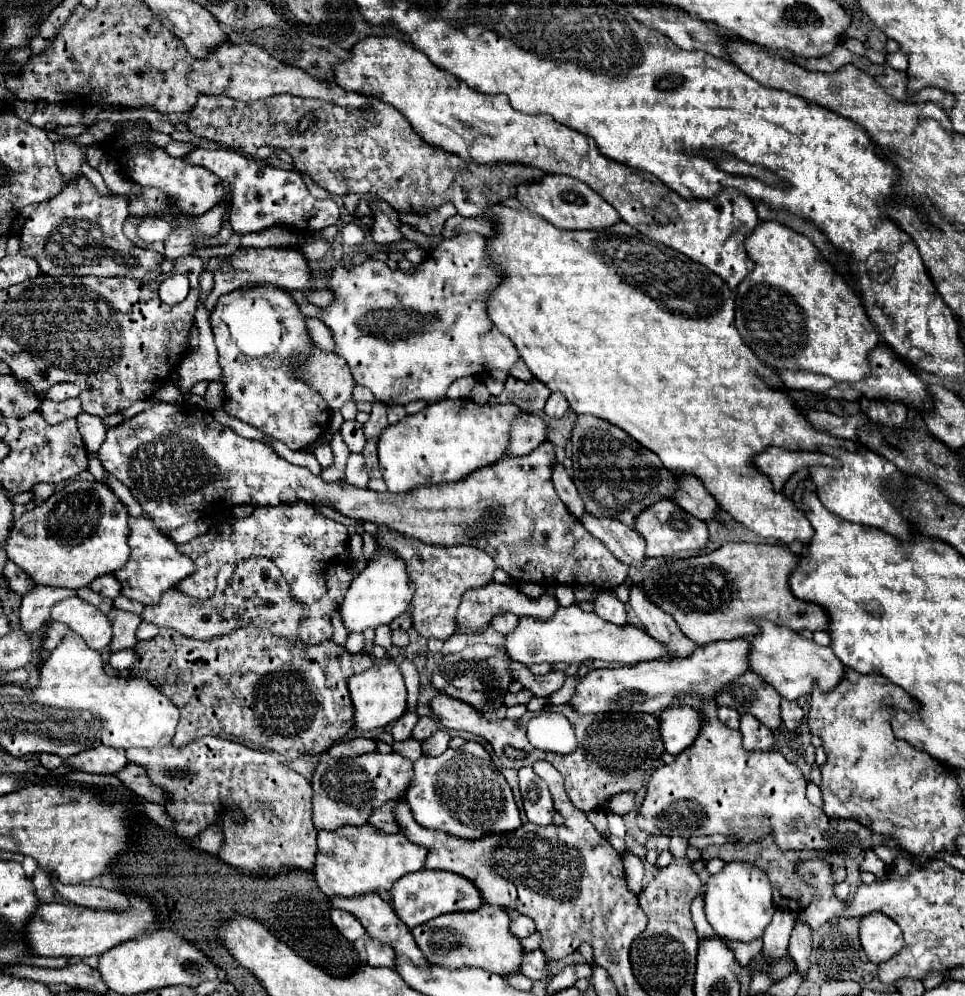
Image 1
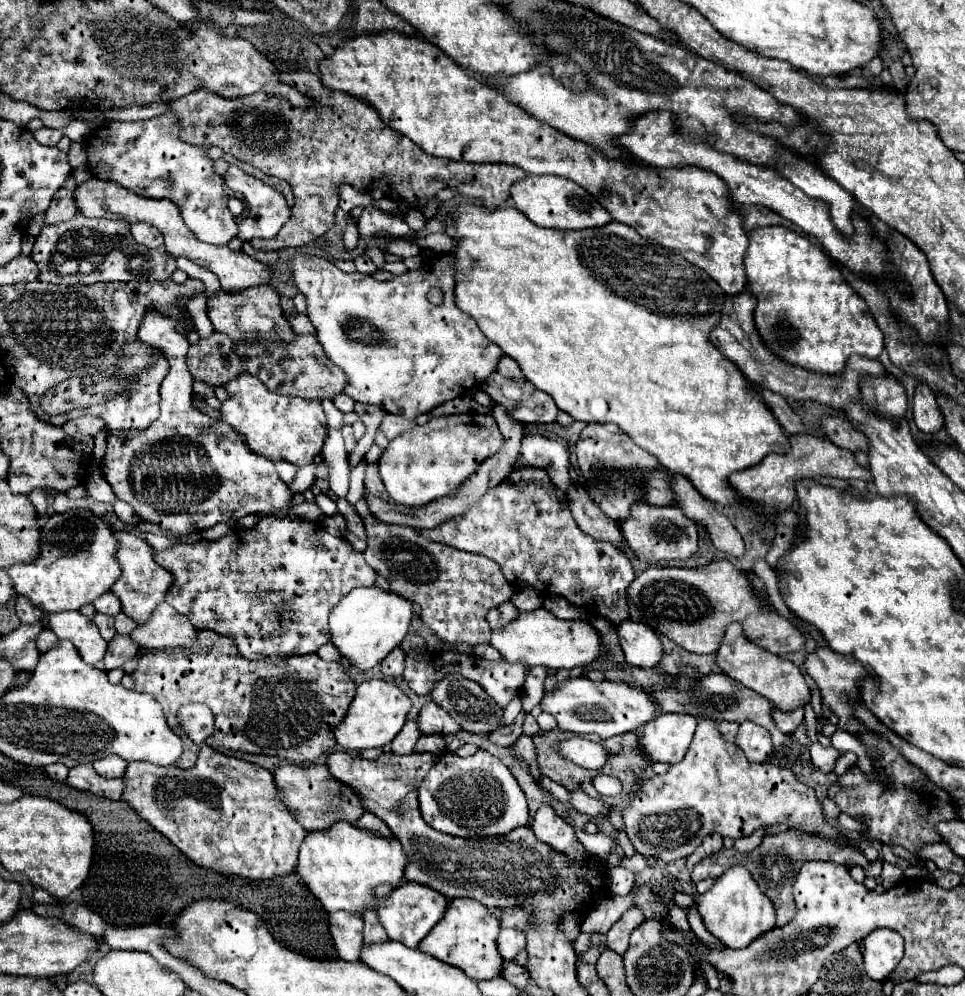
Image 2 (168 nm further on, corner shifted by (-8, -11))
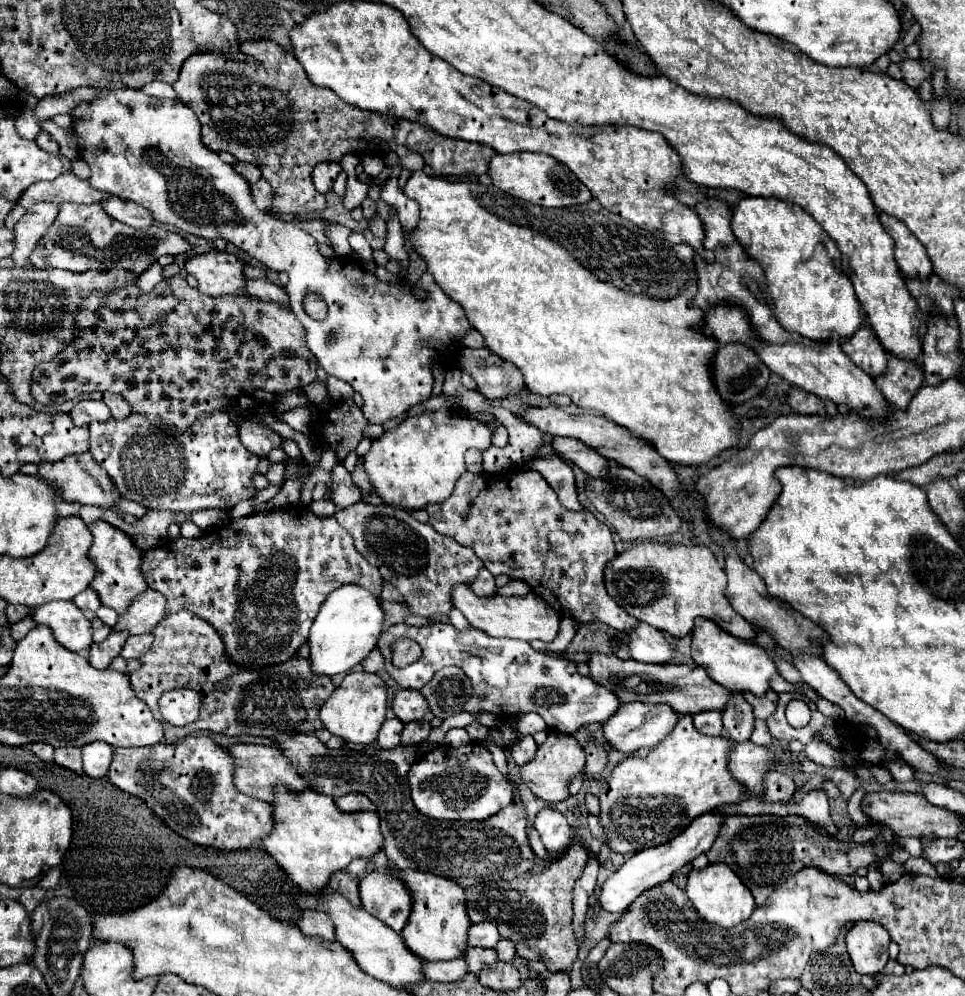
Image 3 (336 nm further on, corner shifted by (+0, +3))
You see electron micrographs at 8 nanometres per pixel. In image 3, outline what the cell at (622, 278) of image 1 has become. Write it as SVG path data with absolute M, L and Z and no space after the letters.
M417 170L409 176L403 194L415 200L421 212L417 228L409 234L411 248L423 258L423 262L427 264L427 272L441 286L441 290L463 308L471 326L483 336L485 348L489 348L499 358L515 364L523 372L525 386L529 392L539 396L567 394L575 406L585 410L597 410L607 420L627 428L631 434L635 434L635 438L651 442L651 446L671 462L705 464L721 450L737 444L737 418L729 414L727 402L721 402L719 394L711 390L711 374L707 362L711 362L711 354L717 350L719 344L697 330L697 326L703 322L703 310L699 310L699 306L691 302L697 290L697 272L691 246L671 244L635 226L633 222L623 220L621 216L605 210L597 200L567 208L545 208L535 206L531 202L523 202L519 198L511 198L493 184L485 186L479 182L451 182L445 178L429 176L423 170Z

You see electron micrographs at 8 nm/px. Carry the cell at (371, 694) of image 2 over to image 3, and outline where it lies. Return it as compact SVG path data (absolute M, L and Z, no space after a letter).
M351 672L343 678L343 682L335 688L331 698L323 704L321 722L325 728L343 738L347 744L371 744L377 738L381 724L387 714L387 688L383 680L375 674Z

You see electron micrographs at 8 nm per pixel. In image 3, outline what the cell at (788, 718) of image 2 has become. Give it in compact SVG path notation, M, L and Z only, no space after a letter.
M767 690L763 696L755 696L755 694L751 694L751 692L745 692L743 696L745 696L745 700L751 704L755 718L763 718L763 720L765 720L765 718L769 718L769 716L775 712L775 708L777 708L777 692L773 692L773 690Z

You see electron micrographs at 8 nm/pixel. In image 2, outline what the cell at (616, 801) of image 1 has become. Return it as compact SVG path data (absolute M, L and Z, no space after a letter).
M573 792L571 794L571 808L581 812L581 814L587 814L591 818L599 818L603 816L607 810L611 810L609 804L605 804L603 800L597 800L597 798L591 798L587 796L585 792Z

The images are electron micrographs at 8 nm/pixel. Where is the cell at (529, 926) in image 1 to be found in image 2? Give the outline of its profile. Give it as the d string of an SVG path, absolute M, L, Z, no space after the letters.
M505 928L499 934L499 952L503 952L505 960L513 960L521 950L527 948L527 936L525 930L517 928Z

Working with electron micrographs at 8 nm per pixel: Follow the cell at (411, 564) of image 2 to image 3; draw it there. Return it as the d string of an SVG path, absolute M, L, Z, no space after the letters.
M357 502L335 512L337 522L349 530L361 556L379 568L385 582L391 582L401 594L409 614L415 616L447 616L451 606L451 588L455 584L471 584L483 562L471 548L441 536L429 524L417 522L409 512L391 506L371 506Z

